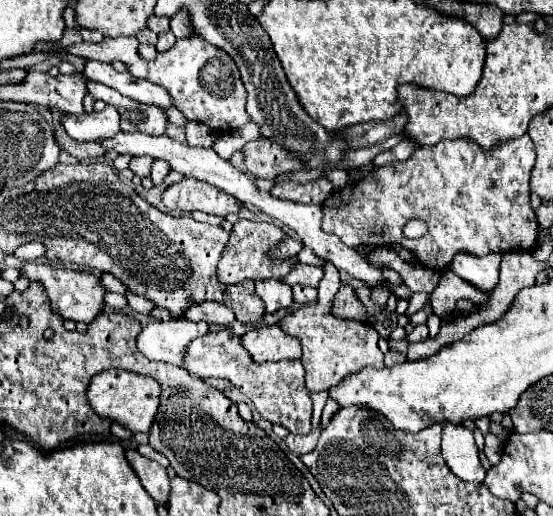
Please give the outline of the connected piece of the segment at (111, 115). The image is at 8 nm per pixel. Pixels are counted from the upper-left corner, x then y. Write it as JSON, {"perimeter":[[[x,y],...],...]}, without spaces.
{"perimeter":[[[108,104],[102,112],[82,114],[80,118],[68,114],[62,118],[62,126],[72,140],[98,142],[120,132],[120,114],[114,110],[114,106]]]}

